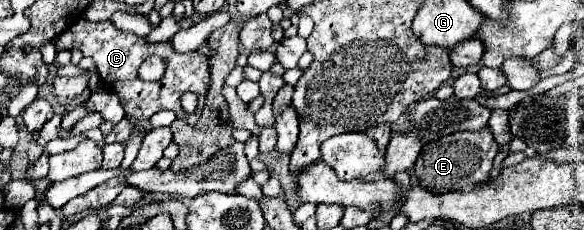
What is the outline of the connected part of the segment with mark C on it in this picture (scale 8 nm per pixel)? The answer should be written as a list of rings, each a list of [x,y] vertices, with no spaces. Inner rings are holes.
[[[78,20],[72,28],[70,28],[74,42],[72,42],[72,50],[80,50],[82,56],[90,56],[96,62],[96,70],[102,76],[106,86],[112,86],[112,90],[120,96],[126,116],[132,120],[148,120],[150,114],[156,114],[160,110],[172,110],[176,112],[178,118],[184,118],[186,124],[196,124],[200,120],[200,112],[204,108],[204,100],[206,100],[206,92],[208,92],[208,84],[210,84],[210,72],[208,72],[208,58],[200,52],[192,52],[192,54],[176,54],[172,52],[170,42],[158,42],[158,44],[146,44],[144,38],[138,38],[134,34],[126,34],[120,32],[112,22],[88,22],[88,20]],[[148,56],[162,56],[166,60],[166,72],[160,80],[156,82],[144,82],[140,80],[138,68],[142,64],[142,60],[146,60]],[[182,92],[196,92],[200,96],[198,102],[198,110],[188,116],[182,112],[180,108],[180,94]]]

